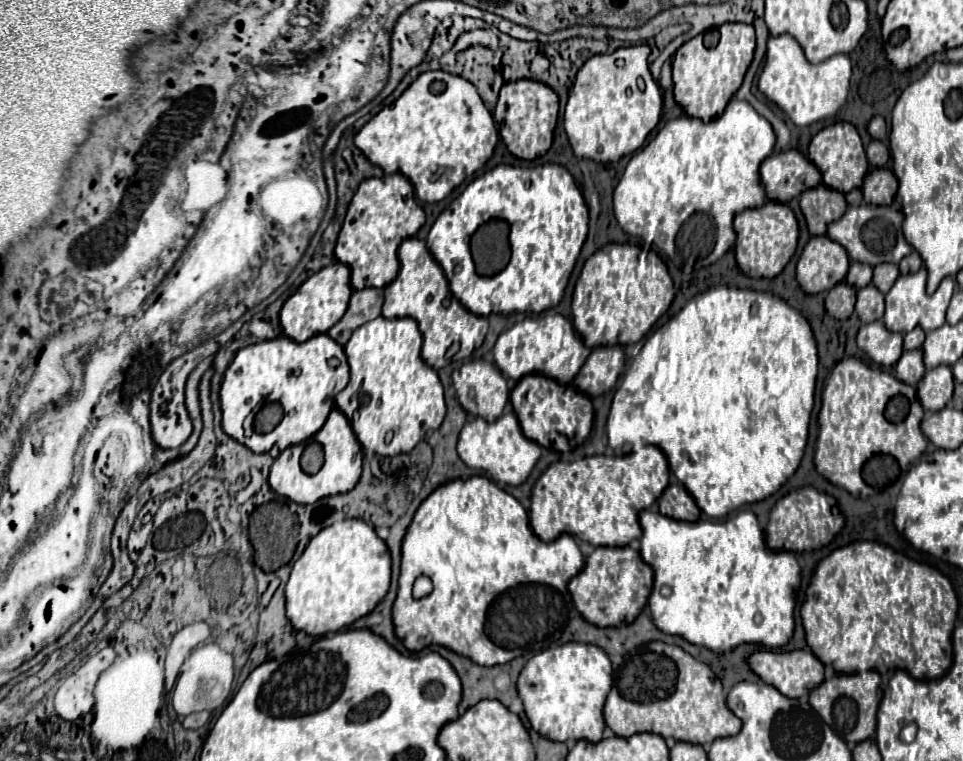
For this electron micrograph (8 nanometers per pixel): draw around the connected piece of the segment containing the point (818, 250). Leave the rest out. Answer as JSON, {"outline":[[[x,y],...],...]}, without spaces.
{"outline":[[[811,237],[797,261],[797,283],[805,293],[821,293],[845,279],[849,255],[829,237]]]}

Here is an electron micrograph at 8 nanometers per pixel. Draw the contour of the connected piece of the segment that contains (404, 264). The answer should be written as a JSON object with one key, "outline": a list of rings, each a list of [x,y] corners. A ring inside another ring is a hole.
{"outline":[[[409,237],[399,245],[399,275],[397,279],[385,287],[385,303],[383,303],[383,317],[411,317],[419,323],[419,331],[423,333],[423,361],[433,367],[441,369],[447,365],[447,349],[453,341],[465,343],[465,357],[483,345],[487,333],[487,317],[469,313],[457,299],[451,297],[447,279],[439,269],[437,261],[429,253],[425,241],[417,237]]]}

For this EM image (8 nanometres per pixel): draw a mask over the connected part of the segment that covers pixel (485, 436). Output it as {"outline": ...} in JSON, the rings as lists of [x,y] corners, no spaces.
{"outline":[[[507,413],[493,423],[481,417],[467,423],[461,429],[457,451],[465,465],[485,471],[493,481],[501,485],[521,485],[541,455],[541,447],[523,435],[515,413]]]}

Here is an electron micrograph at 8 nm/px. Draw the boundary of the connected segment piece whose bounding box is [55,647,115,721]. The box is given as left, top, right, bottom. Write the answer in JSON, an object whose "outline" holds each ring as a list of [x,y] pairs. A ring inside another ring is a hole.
{"outline":[[[105,647],[97,655],[89,657],[73,675],[65,679],[55,695],[55,711],[65,721],[75,721],[93,709],[93,689],[97,677],[115,661],[115,649]]]}

